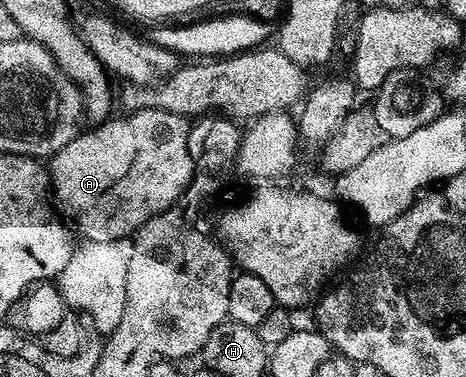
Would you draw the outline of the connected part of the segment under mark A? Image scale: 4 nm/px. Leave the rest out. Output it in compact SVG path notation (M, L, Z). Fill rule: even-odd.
M138 108L131 111L125 120L112 120L101 123L101 128L96 128L93 132L88 130L81 131L70 142L66 142L66 146L62 146L62 150L52 153L50 157L50 182L52 188L56 190L57 196L66 207L70 208L76 218L76 224L83 233L84 240L93 240L94 242L124 242L129 239L136 231L138 231L150 218L154 218L160 212L164 212L167 208L173 207L177 203L176 200L191 185L194 175L194 152L188 149L188 136L190 140L190 123L189 117L180 116L176 112L167 112L161 108Z

